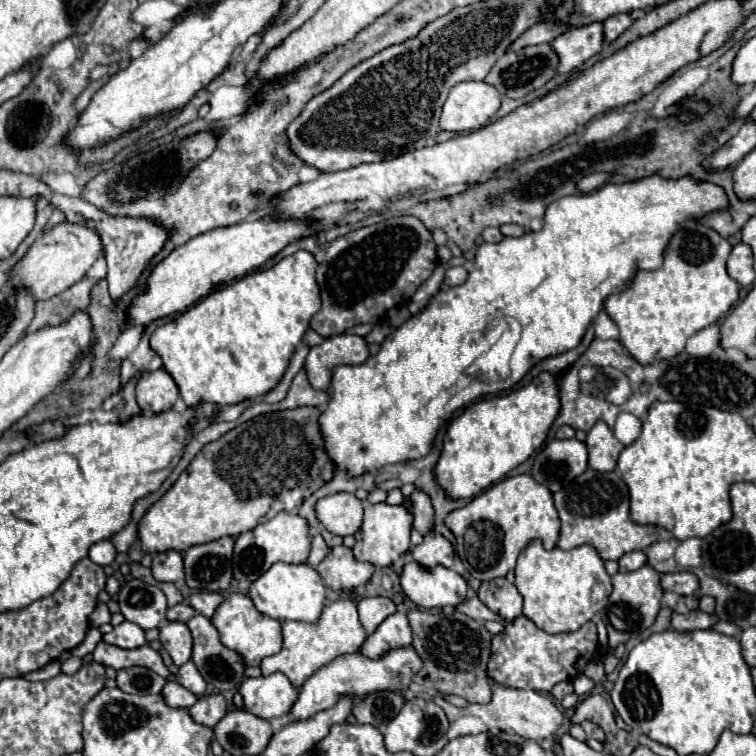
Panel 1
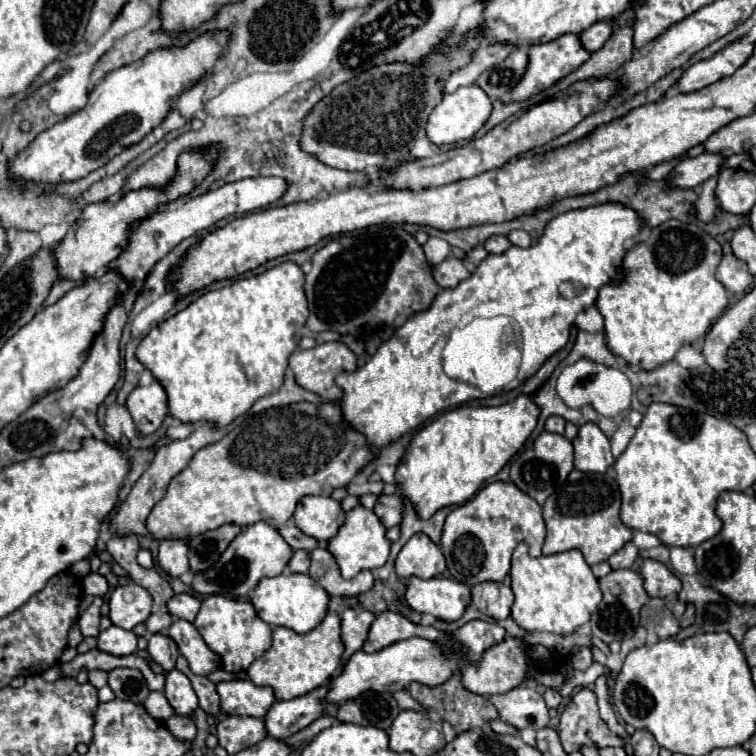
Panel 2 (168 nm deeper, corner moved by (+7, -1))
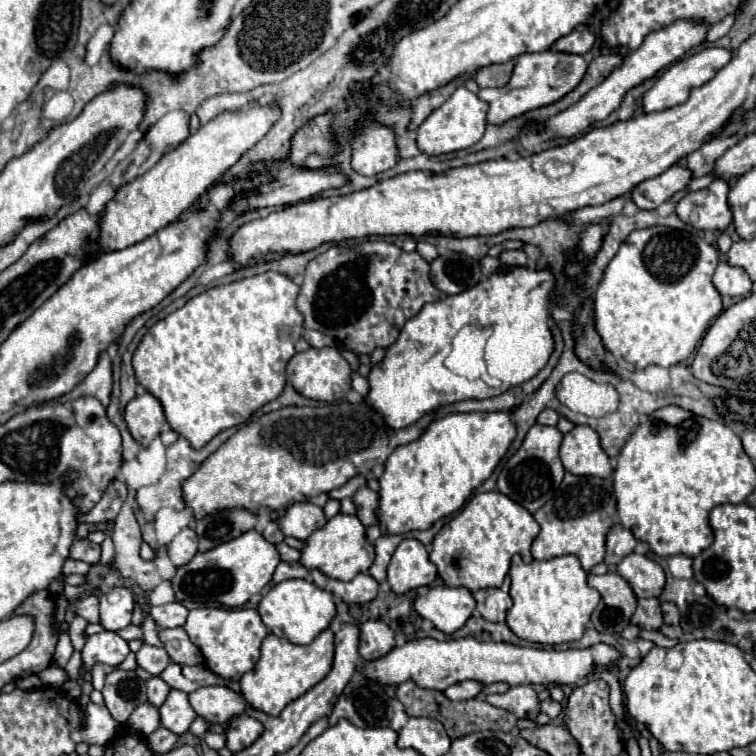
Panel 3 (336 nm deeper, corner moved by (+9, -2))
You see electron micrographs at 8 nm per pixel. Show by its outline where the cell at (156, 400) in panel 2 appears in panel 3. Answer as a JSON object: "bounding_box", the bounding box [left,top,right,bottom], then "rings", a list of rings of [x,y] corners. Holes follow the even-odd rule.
{"bounding_box":[123,392,165,446],"rings":[[[151,392],[135,396],[125,406],[123,416],[125,416],[125,422],[127,422],[127,428],[129,428],[131,436],[141,446],[153,442],[161,434],[161,424],[165,420],[163,406]]]}

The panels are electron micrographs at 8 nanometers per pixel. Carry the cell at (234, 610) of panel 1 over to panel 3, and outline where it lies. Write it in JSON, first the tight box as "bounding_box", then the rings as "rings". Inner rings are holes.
{"bounding_box":[185,608,267,680],"rings":[[[195,608],[189,612],[189,618],[185,622],[185,630],[191,638],[191,642],[201,650],[205,656],[205,664],[211,672],[215,672],[221,678],[239,680],[245,672],[249,672],[257,660],[261,642],[267,636],[267,628],[261,622],[257,610],[251,608]]]}

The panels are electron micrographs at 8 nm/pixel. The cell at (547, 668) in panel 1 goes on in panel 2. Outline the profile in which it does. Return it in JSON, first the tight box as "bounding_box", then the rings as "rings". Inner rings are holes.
{"bounding_box":[463,637,531,695],"rings":[[[505,637],[503,643],[487,649],[477,661],[473,661],[467,669],[463,669],[463,687],[475,695],[493,695],[493,693],[505,693],[513,687],[517,687],[525,677],[527,671],[531,669],[529,665],[529,657],[525,653],[525,645],[521,643],[521,639],[515,637]]]}

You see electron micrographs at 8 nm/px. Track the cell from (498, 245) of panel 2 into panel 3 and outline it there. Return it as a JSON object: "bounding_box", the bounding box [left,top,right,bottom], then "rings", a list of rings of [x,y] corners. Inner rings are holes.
{"bounding_box":[499,250,527,266],"rings":[[[503,250],[499,254],[499,260],[507,266],[525,266],[527,264],[527,256],[521,250]]]}

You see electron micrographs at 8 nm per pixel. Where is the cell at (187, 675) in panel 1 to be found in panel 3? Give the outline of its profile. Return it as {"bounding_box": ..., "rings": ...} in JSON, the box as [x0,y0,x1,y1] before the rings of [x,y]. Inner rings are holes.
{"bounding_box":[159,688,197,734],"rings":[[[171,688],[167,700],[159,706],[161,726],[173,730],[175,734],[183,734],[189,730],[191,722],[197,718],[193,706],[189,704],[189,694]]]}

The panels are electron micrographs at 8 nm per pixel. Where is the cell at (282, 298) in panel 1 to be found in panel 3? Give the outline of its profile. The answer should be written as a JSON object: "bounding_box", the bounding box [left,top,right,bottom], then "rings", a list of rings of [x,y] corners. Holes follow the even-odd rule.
{"bounding_box":[133,272,303,450],"rings":[[[265,272],[265,274],[243,278],[239,282],[231,282],[231,284],[225,284],[225,286],[215,286],[215,288],[211,288],[207,292],[201,292],[199,296],[191,298],[183,308],[175,310],[167,318],[153,324],[147,330],[147,334],[143,336],[143,340],[139,342],[139,346],[137,346],[135,354],[133,354],[133,370],[135,370],[137,382],[141,386],[145,386],[163,404],[163,412],[165,412],[165,418],[171,424],[171,428],[175,432],[183,434],[191,442],[191,446],[195,450],[205,446],[221,430],[243,424],[257,408],[261,408],[263,404],[275,400],[281,394],[281,390],[285,386],[285,364],[295,354],[295,342],[301,338],[301,332],[303,332],[303,314],[295,308],[297,294],[299,294],[299,286],[289,276],[285,276],[281,272]]]}

